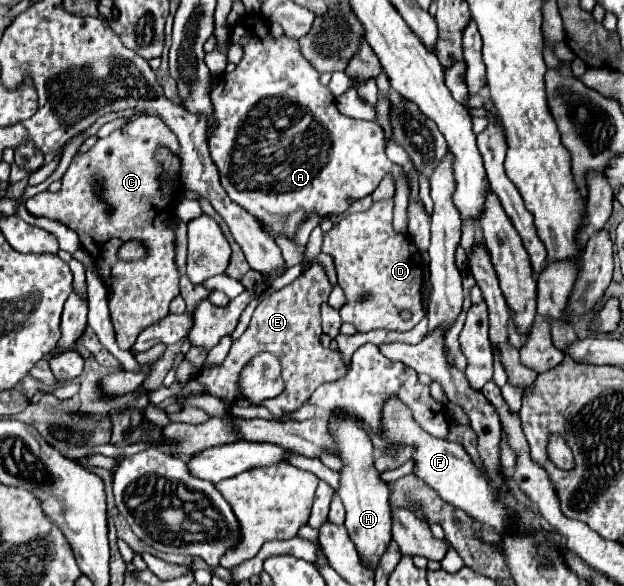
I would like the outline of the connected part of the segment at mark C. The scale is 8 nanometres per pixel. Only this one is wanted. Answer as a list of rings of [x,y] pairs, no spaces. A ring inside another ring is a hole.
[[[135,118],[125,128],[97,140],[91,150],[77,152],[61,178],[59,192],[39,192],[25,202],[33,216],[53,218],[75,230],[79,234],[81,246],[95,258],[97,270],[109,290],[111,322],[115,326],[117,344],[121,350],[131,350],[139,332],[163,320],[169,314],[169,302],[179,296],[179,272],[175,270],[175,234],[167,226],[167,220],[175,214],[173,210],[177,196],[163,196],[159,190],[161,168],[153,158],[157,146],[167,146],[177,154],[179,142],[159,118]],[[91,176],[103,180],[103,184],[107,184],[107,192],[111,192],[111,204],[115,204],[111,220],[107,220],[103,204],[95,200],[95,184],[91,184]],[[127,240],[145,242],[149,248],[147,260],[117,260],[117,250]]]

